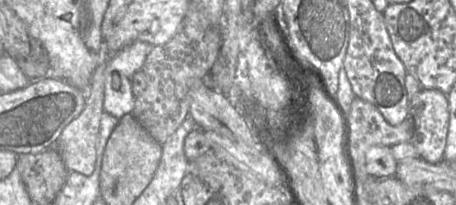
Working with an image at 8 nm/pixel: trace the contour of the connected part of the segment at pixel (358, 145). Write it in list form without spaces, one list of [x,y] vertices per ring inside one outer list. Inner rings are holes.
[[[355,98],[350,111],[346,113],[349,125],[349,148],[354,160],[356,180],[369,177],[365,171],[365,152],[370,147],[391,147],[410,142],[414,123],[409,116],[399,126],[389,124],[379,110],[371,103]]]

